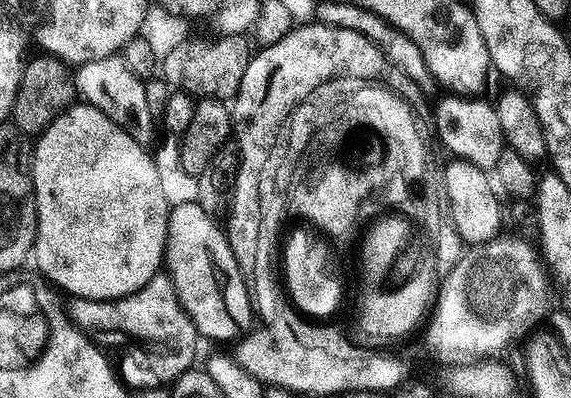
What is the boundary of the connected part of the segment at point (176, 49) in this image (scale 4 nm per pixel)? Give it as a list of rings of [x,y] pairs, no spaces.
[[[224,33],[215,38],[215,41],[205,41],[198,37],[195,41],[172,46],[166,57],[164,53],[160,73],[171,90],[188,93],[195,99],[214,97],[224,102],[229,102],[238,94],[240,79],[244,79],[244,71],[248,71],[252,56],[251,42],[241,33]]]

